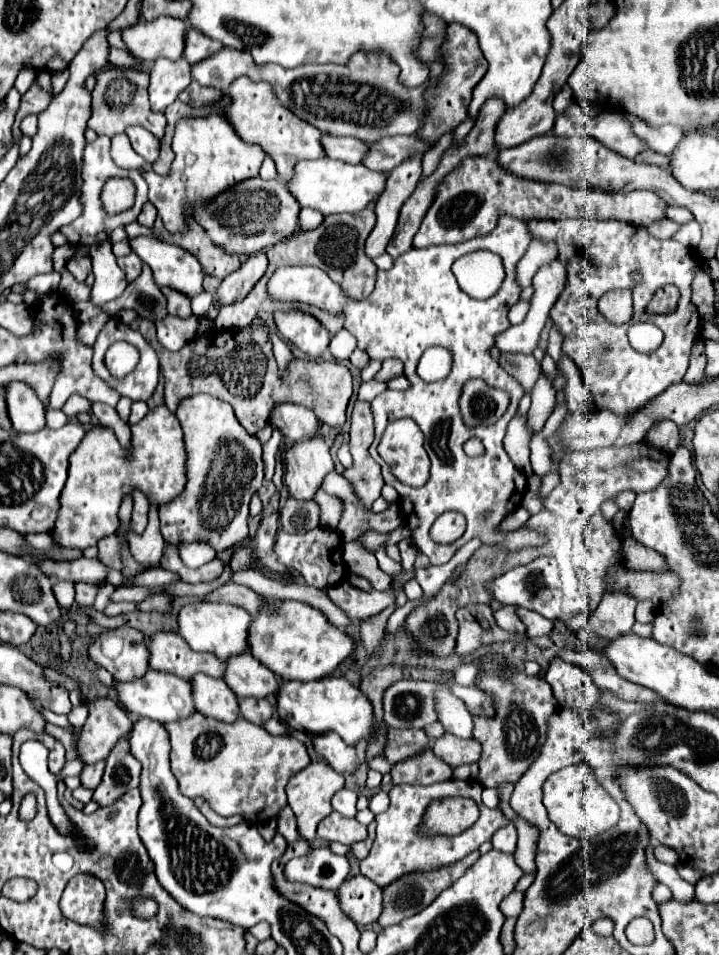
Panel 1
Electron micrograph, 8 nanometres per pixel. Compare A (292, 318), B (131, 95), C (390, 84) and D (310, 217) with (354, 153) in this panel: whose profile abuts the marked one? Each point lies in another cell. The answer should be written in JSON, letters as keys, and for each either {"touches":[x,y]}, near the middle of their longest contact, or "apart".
{"A":"apart","B":"apart","C":{"touches":[346,135]},"D":"apart"}

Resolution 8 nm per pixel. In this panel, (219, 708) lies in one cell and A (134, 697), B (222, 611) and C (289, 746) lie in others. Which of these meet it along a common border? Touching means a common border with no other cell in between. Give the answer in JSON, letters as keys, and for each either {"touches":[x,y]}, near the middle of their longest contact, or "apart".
{"A":{"touches":[191,695]},"B":"apart","C":{"touches":[217,718]}}

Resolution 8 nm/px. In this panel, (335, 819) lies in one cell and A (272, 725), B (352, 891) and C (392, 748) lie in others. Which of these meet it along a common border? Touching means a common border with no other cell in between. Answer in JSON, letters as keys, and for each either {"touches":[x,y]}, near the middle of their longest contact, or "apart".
{"A":"apart","B":"apart","C":"apart"}

